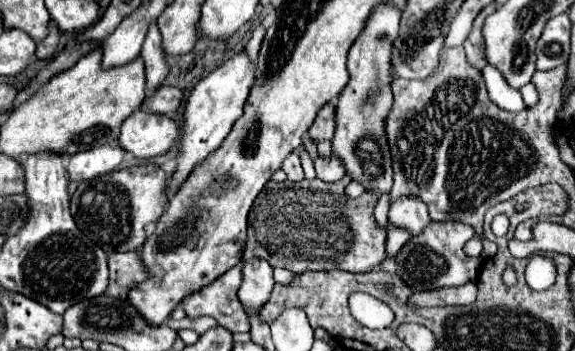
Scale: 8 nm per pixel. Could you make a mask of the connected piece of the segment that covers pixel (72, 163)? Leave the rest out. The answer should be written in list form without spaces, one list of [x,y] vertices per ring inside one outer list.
[[[110,145],[94,147],[90,151],[80,151],[78,155],[68,157],[66,163],[68,179],[84,181],[112,173],[122,163],[122,157],[124,151],[120,147],[110,147]]]

